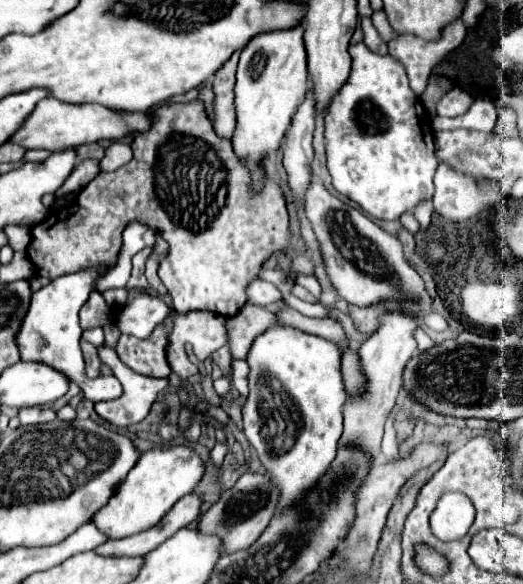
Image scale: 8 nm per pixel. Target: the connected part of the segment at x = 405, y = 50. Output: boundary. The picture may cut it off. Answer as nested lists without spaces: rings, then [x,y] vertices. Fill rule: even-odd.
[[[457,19],[449,29],[445,29],[441,41],[424,41],[414,35],[397,35],[389,43],[389,55],[399,61],[409,77],[413,91],[423,91],[433,69],[457,49],[467,35],[467,29],[461,19]]]

